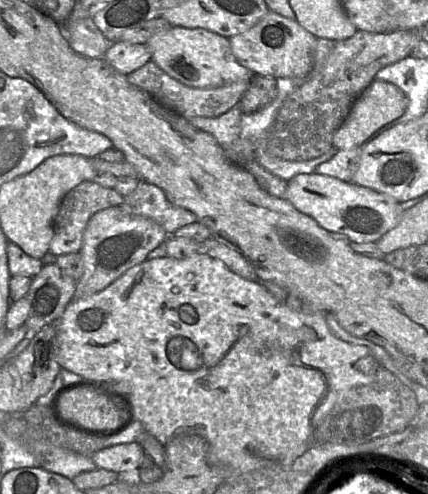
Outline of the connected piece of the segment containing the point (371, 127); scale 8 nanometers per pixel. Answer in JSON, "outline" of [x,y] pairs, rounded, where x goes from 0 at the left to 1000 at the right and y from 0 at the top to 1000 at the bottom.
{"outline":[[[876,158],[827,204],[811,239],[780,271],[778,298],[790,304],[850,300],[864,285],[869,271],[939,235],[953,211],[953,194],[930,174]]]}

